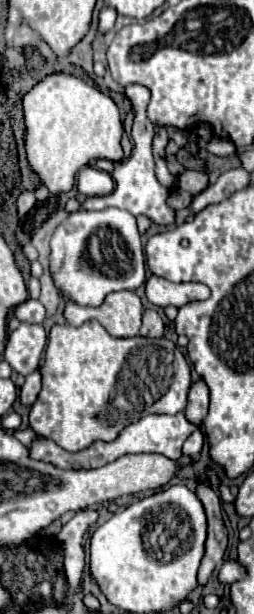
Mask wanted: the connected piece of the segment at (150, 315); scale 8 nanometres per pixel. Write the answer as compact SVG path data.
M144 310L142 314L142 328L140 328L140 336L152 336L152 338L160 338L164 334L164 322L160 318L160 314L156 310Z

